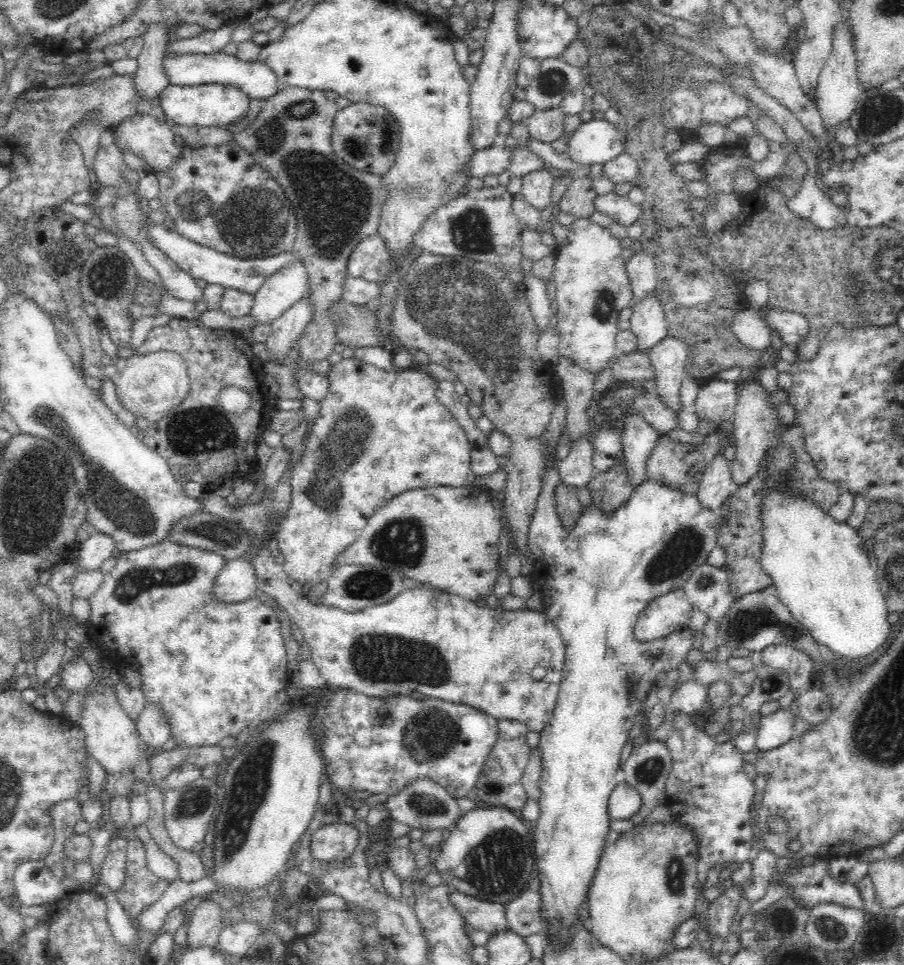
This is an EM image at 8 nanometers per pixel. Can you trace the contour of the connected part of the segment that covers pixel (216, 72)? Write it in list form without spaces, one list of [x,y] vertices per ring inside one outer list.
[[[166,50],[162,56],[162,65],[164,65],[164,75],[168,75],[170,85],[223,84],[240,89],[249,98],[259,98],[260,100],[270,98],[284,86],[278,82],[278,77],[266,63],[259,60],[244,62],[237,55],[228,55],[223,51],[210,54],[173,54]]]

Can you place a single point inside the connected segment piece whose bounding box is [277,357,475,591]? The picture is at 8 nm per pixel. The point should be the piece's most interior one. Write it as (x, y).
(378, 433)

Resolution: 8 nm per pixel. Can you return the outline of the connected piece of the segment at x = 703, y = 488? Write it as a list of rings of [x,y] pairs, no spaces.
[[[724,440],[718,455],[707,464],[697,492],[700,504],[715,513],[718,513],[728,494],[739,487],[731,479],[730,461],[724,457],[724,450],[728,447],[727,440]]]

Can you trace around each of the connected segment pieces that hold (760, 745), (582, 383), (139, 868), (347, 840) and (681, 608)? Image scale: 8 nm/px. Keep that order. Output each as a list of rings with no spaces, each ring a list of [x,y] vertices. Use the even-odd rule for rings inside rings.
[[[776,709],[760,719],[755,749],[772,750],[786,744],[793,736],[795,717],[789,709]]]
[[[564,356],[552,369],[552,374],[562,383],[567,402],[567,426],[570,437],[576,441],[586,432],[593,432],[593,424],[586,410],[595,393],[596,375],[592,375],[590,370],[580,369],[574,360]]]
[[[138,839],[130,840],[127,848],[127,874],[118,900],[132,920],[154,904],[166,892],[168,881],[155,876],[147,868],[146,848]]]
[[[348,824],[324,826],[312,836],[312,857],[316,861],[344,861],[353,854],[358,838],[359,831]]]
[[[683,588],[657,596],[638,615],[635,637],[640,642],[652,642],[676,630],[684,631],[693,609]]]

